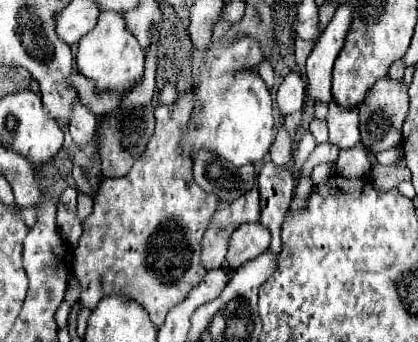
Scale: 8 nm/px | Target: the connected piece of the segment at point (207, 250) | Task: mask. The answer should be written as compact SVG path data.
M253 188L235 202L219 202L217 212L211 218L211 224L203 238L203 262L207 270L213 270L217 266L223 266L227 244L233 234L233 230L239 224L259 220L259 190Z

